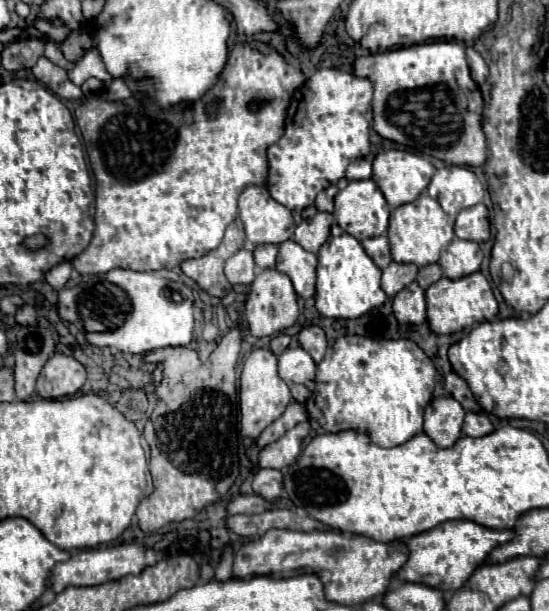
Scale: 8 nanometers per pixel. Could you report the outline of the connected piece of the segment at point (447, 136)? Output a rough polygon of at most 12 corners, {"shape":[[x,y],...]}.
{"shape":[[462,43],[358,57],[374,131],[484,165],[484,101]]}

